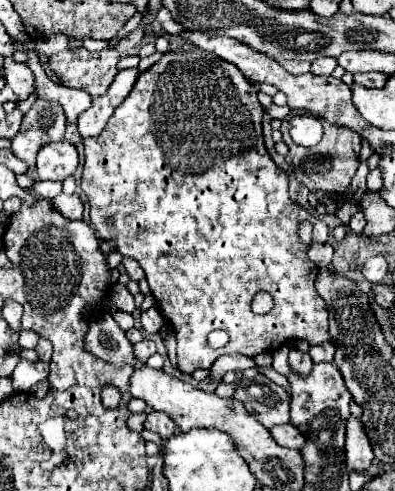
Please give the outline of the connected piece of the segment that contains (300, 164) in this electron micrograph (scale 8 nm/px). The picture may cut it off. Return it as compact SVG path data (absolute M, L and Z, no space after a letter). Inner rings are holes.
M288 119L282 121L282 139L290 147L290 153L286 155L286 163L292 167L296 179L304 183L310 191L324 191L334 197L342 197L348 193L350 181L358 169L358 157L360 157L360 137L352 129L338 129L338 125L330 125L323 122L324 139L316 147L300 147L290 139L288 133Z

